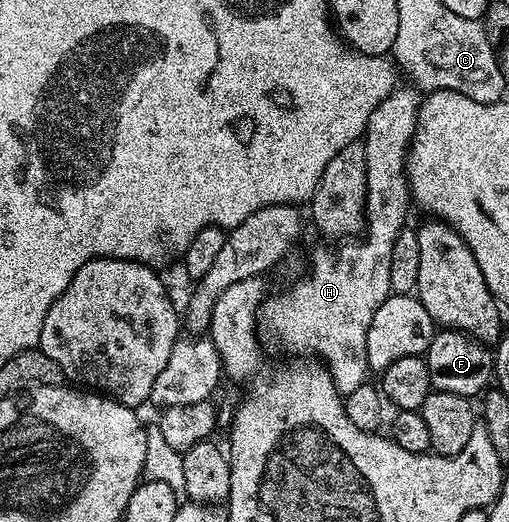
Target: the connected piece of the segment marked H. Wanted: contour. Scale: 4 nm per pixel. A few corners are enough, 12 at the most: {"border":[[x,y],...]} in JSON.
{"border":[[398,86],[362,137],[362,235],[320,248],[258,324],[341,397],[369,379],[392,292],[421,93]]}

